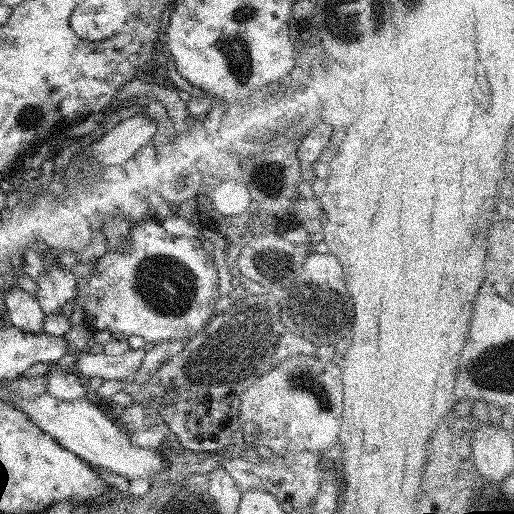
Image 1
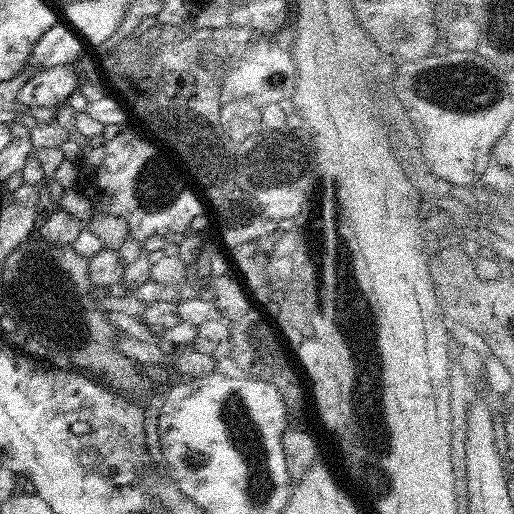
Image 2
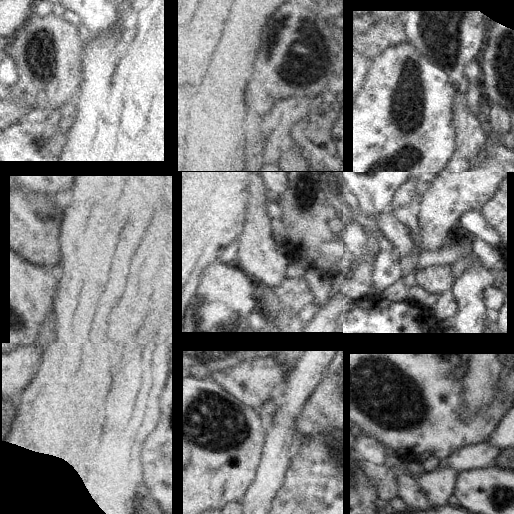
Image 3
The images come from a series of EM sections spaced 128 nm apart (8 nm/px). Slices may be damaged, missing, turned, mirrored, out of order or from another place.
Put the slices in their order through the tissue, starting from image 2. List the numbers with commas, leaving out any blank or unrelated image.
2, 1, 3

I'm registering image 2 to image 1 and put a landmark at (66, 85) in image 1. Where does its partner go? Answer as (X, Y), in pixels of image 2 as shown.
(45, 397)

